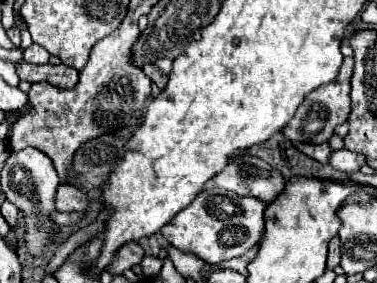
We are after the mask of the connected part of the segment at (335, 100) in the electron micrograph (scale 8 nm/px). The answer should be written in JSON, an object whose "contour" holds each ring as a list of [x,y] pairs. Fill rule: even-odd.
{"contour":[[[344,57],[344,63],[340,67],[338,77],[332,83],[328,83],[324,87],[318,87],[318,89],[314,89],[314,91],[310,91],[306,95],[306,99],[298,107],[296,115],[292,117],[292,121],[282,129],[286,139],[290,139],[294,143],[320,145],[320,143],[326,143],[334,135],[334,129],[338,125],[342,125],[348,119],[348,113],[350,113],[350,77],[352,77],[352,67],[354,67],[354,59],[352,57]]]}

